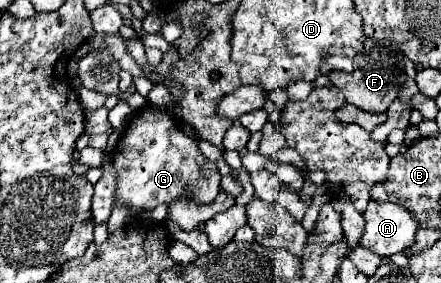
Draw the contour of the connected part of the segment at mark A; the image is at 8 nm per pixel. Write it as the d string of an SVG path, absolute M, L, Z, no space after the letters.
M370 201L364 219L366 231L360 245L382 257L406 251L416 243L418 223L410 211L396 203Z

